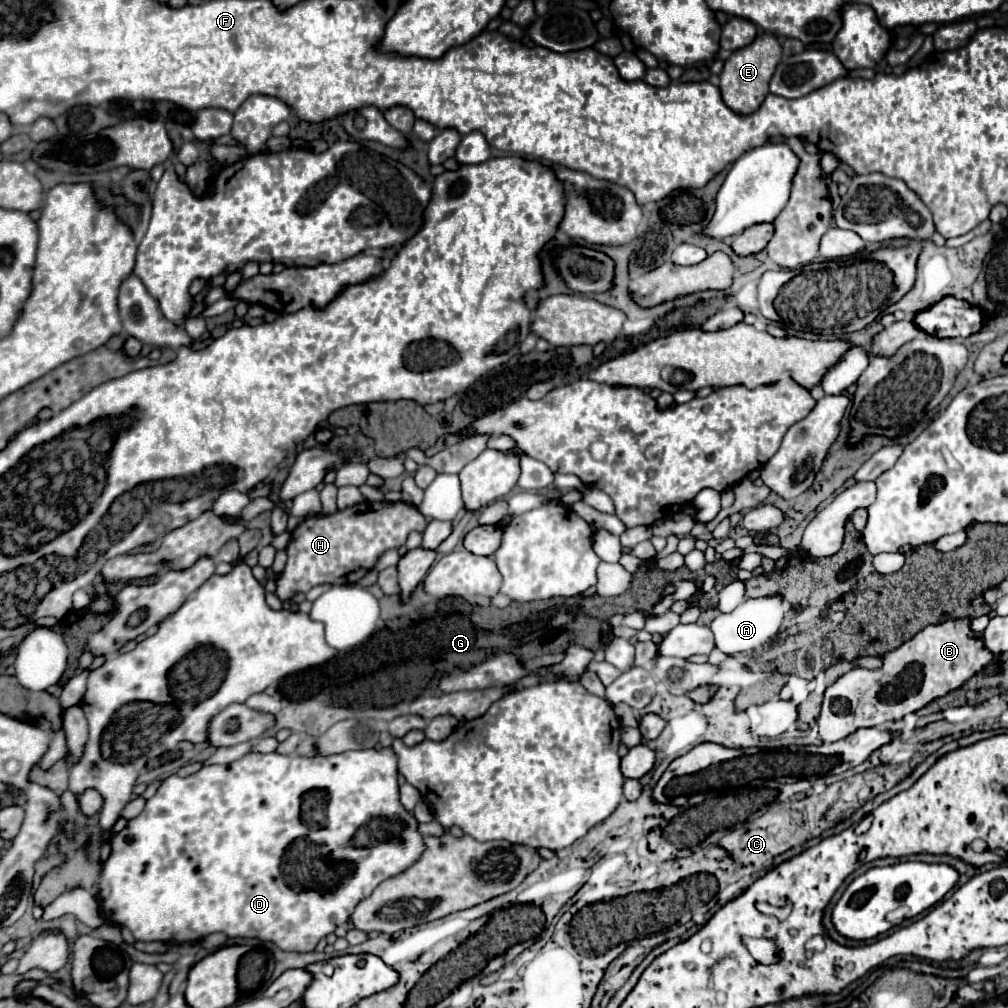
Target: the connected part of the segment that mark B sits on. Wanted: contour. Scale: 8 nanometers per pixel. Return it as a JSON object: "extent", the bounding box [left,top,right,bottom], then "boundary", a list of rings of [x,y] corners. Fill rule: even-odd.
{"extent":[817,619,993,743],"boundary":[[[949,619],[929,625],[895,651],[889,651],[883,657],[881,669],[851,669],[825,689],[817,721],[819,737],[823,743],[833,743],[861,727],[879,727],[885,721],[903,719],[907,713],[925,707],[933,699],[959,689],[991,663],[991,659],[993,655],[983,647],[983,637],[969,629],[969,619]]]}

